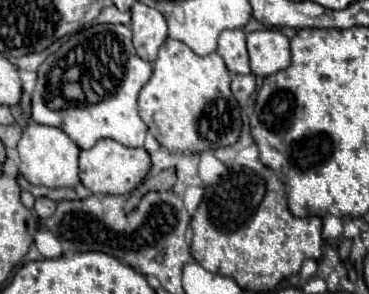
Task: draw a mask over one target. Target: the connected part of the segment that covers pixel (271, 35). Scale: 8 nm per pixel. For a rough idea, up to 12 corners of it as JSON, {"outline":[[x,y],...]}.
{"outline":[[281,30],[247,34],[251,72],[269,76],[291,62]]}

